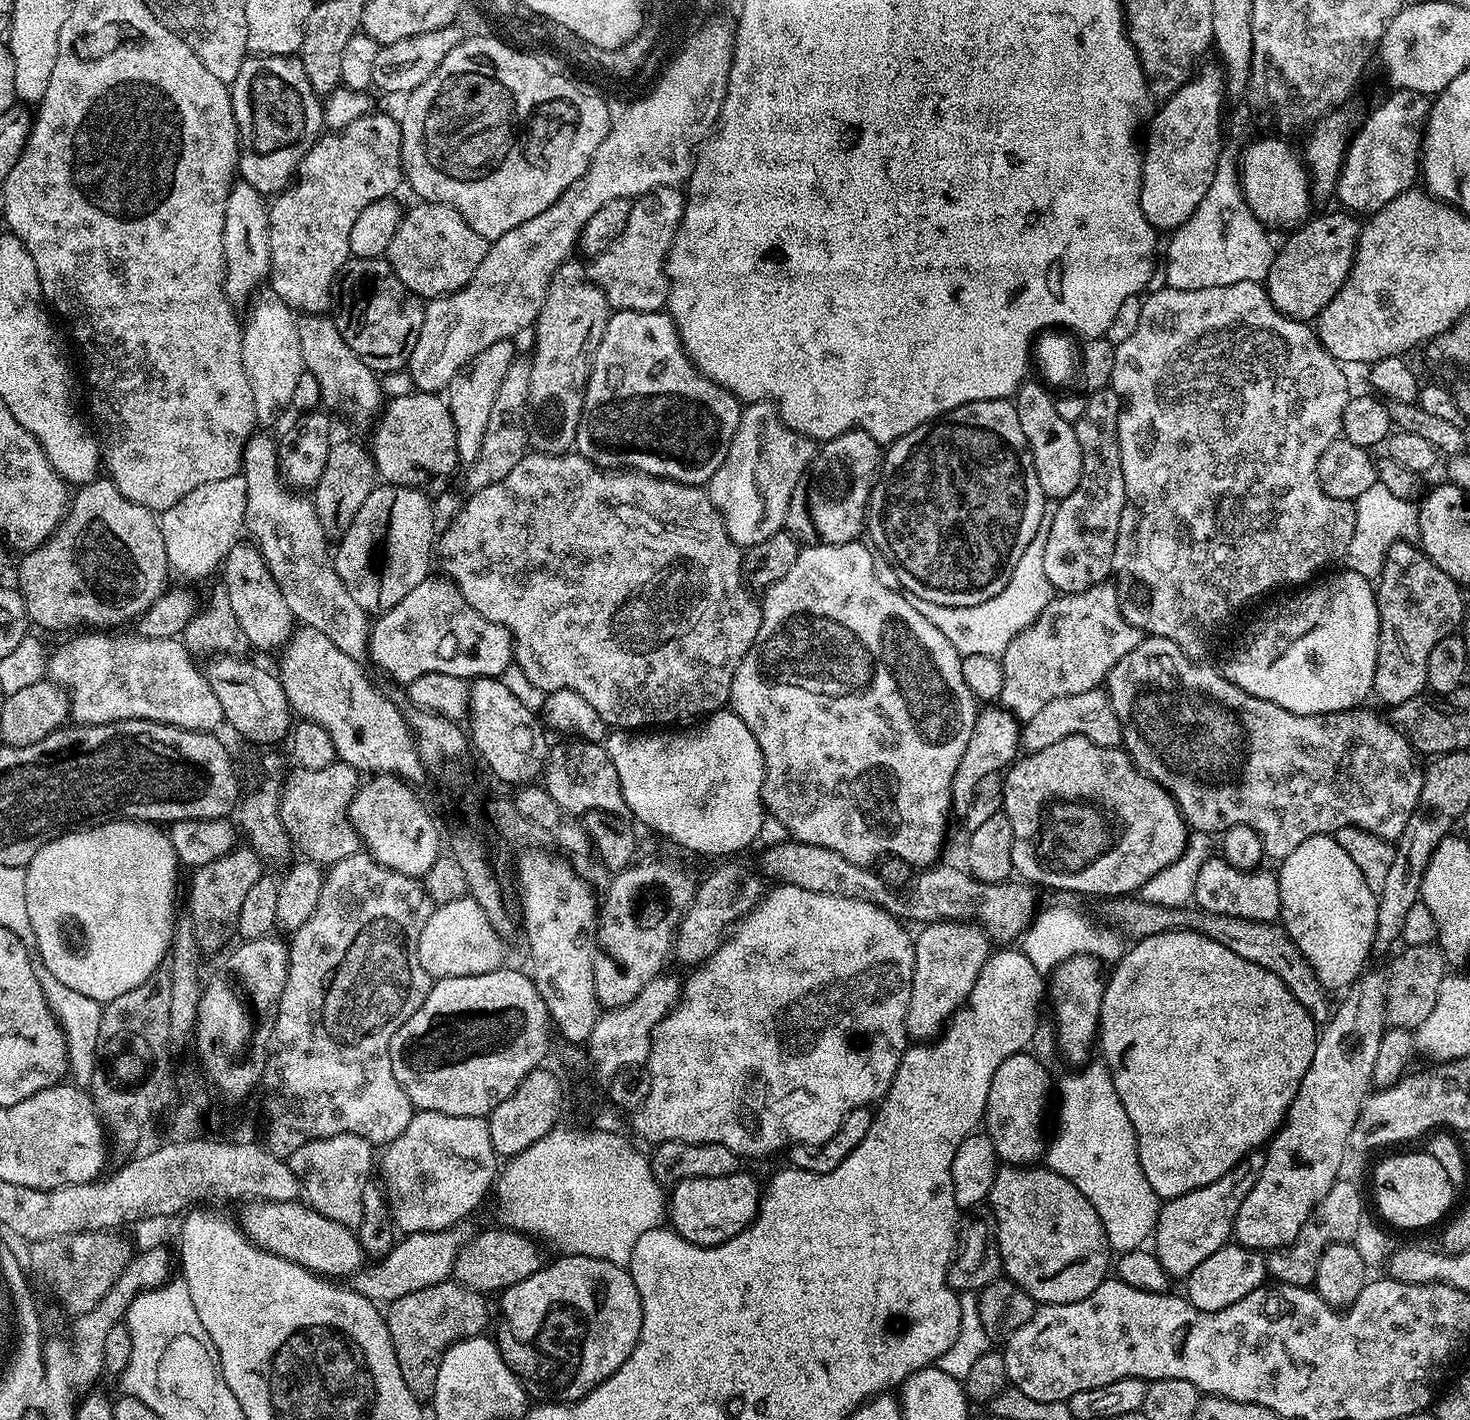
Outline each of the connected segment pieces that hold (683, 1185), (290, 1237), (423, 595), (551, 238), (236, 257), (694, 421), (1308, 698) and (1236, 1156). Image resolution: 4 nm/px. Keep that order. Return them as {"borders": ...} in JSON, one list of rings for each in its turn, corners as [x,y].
{"borders":[[[[737,1170],[722,1178],[686,1178],[671,1185],[666,1216],[683,1240],[699,1248],[714,1248],[745,1231],[756,1219],[761,1203],[762,1184],[760,1188],[750,1173]]],[[[249,1199],[243,1206],[245,1208],[238,1215],[239,1227],[263,1252],[294,1262],[322,1278],[348,1278],[360,1271],[365,1263],[364,1252],[360,1249],[362,1241],[357,1233],[347,1224],[339,1224],[318,1214],[307,1203]]],[[[447,578],[423,580],[398,606],[385,608],[371,621],[368,634],[367,655],[400,686],[414,682],[422,674],[454,674],[465,678],[495,676],[500,678],[514,660],[512,636],[501,624],[490,622],[470,606],[458,590],[458,586]]],[[[552,204],[545,212],[514,226],[514,230],[491,241],[488,253],[482,258],[468,285],[427,301],[422,330],[406,365],[411,383],[421,392],[439,393],[447,389],[448,384],[471,365],[479,352],[494,346],[500,340],[512,338],[515,332],[520,332],[523,328],[531,329],[542,310],[552,275],[569,259],[571,252],[568,251],[577,245],[586,222],[595,212],[592,208],[556,208]]],[[[238,180],[233,183],[228,192],[226,202],[226,222],[222,226],[222,250],[224,251],[224,289],[233,305],[247,305],[250,297],[269,279],[270,276],[270,246],[268,245],[268,210],[264,204],[263,193],[254,190],[249,183]]],[[[613,311],[590,360],[574,448],[591,464],[605,470],[635,469],[636,458],[640,458],[659,464],[658,472],[664,479],[704,486],[730,450],[741,411],[741,401],[704,376],[688,359],[676,324],[667,311]]],[[[1344,572],[1317,588],[1312,588],[1300,600],[1300,605],[1293,610],[1292,616],[1272,616],[1265,624],[1260,624],[1248,636],[1248,641],[1233,654],[1228,660],[1226,677],[1234,684],[1237,684],[1246,694],[1254,698],[1262,698],[1266,702],[1274,702],[1278,707],[1298,714],[1299,716],[1323,716],[1330,712],[1347,712],[1357,706],[1363,705],[1367,696],[1373,695],[1374,674],[1376,673],[1376,655],[1382,650],[1382,608],[1376,605],[1376,592],[1372,584],[1360,572]]],[[[1173,930],[1156,933],[1147,939],[1137,939],[1132,945],[1133,948],[1117,962],[1116,973],[1113,976],[1111,973],[1106,980],[1104,1001],[1100,1007],[1098,1048],[1099,1051],[1100,1048],[1104,1051],[1103,1059],[1108,1073],[1112,1075],[1114,1090],[1130,1118],[1132,1129],[1136,1131],[1136,1146],[1140,1150],[1142,1170],[1157,1196],[1171,1198],[1225,1179],[1231,1173],[1228,1171],[1247,1152],[1254,1151],[1260,1143],[1263,1145],[1279,1129],[1296,1096],[1300,1078],[1306,1074],[1309,1060],[1314,1058],[1318,1024],[1274,973],[1246,958],[1236,956],[1232,950],[1212,941],[1201,932]]]]}

